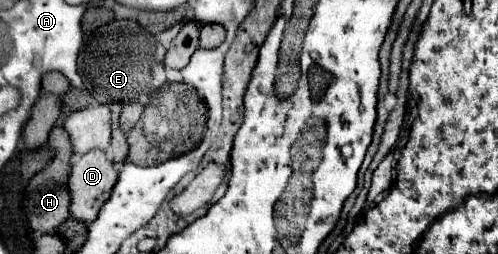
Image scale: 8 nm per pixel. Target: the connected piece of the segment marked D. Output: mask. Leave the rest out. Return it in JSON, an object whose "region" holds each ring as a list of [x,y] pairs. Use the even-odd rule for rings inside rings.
{"region":[[[88,151],[82,155],[72,165],[72,175],[68,181],[72,193],[72,217],[84,223],[92,223],[100,207],[108,201],[116,179],[118,169],[112,161],[108,161],[104,151]]]}

